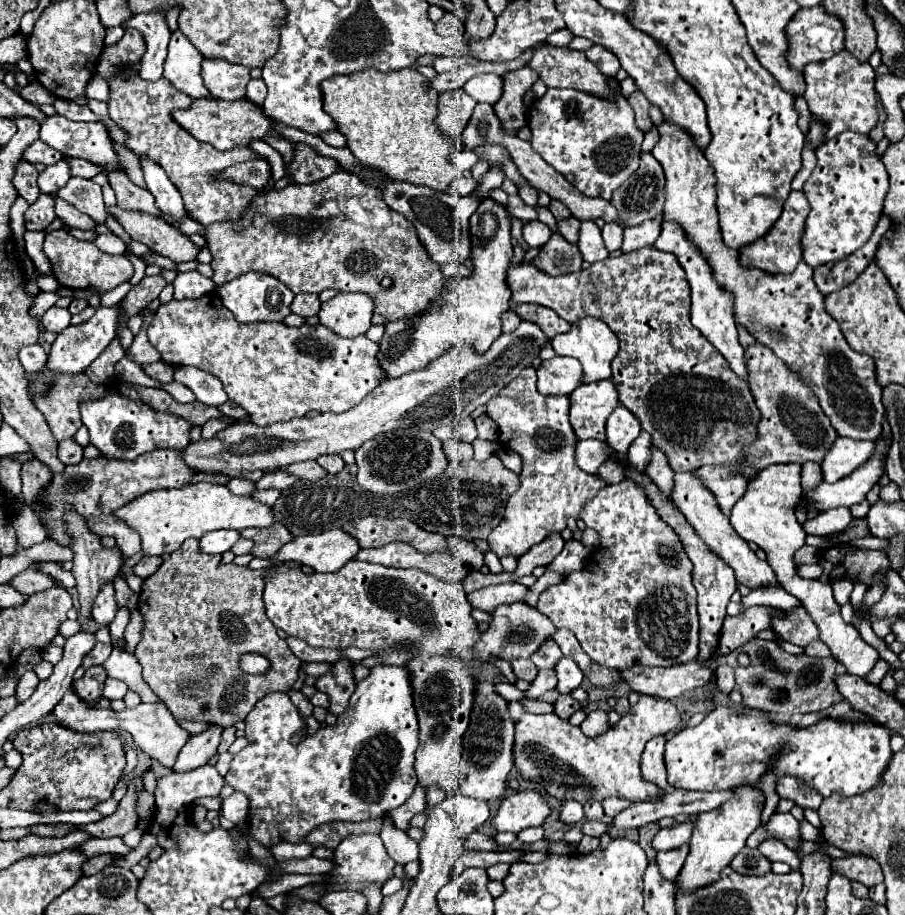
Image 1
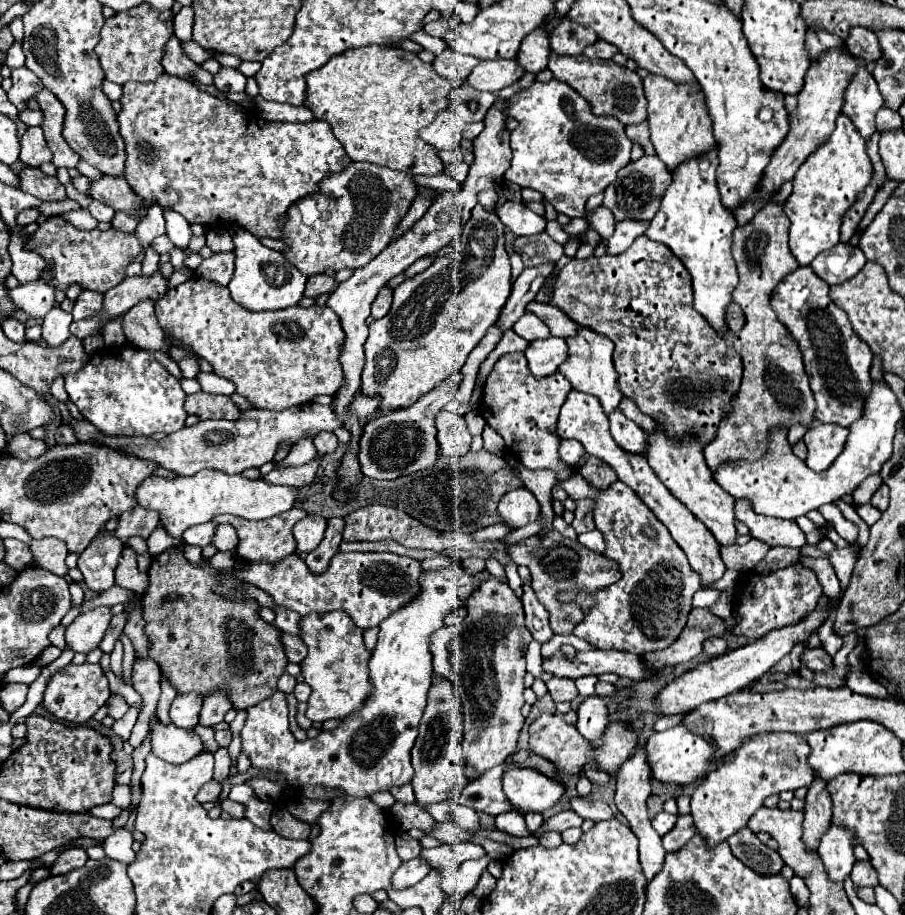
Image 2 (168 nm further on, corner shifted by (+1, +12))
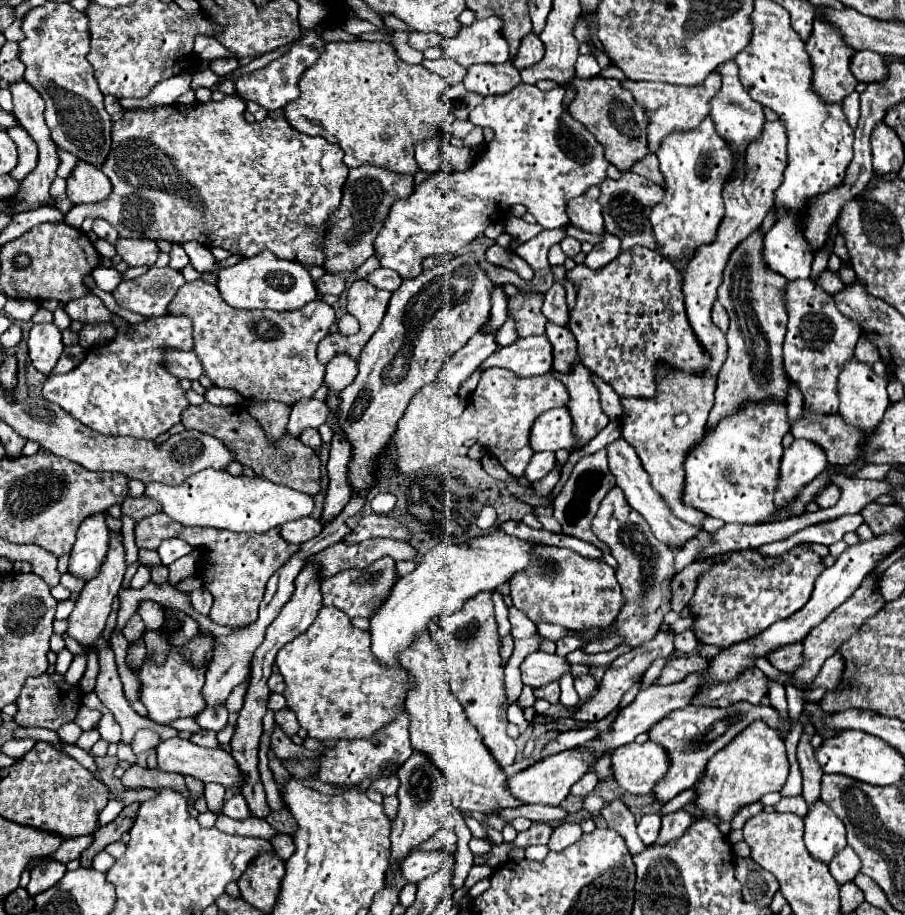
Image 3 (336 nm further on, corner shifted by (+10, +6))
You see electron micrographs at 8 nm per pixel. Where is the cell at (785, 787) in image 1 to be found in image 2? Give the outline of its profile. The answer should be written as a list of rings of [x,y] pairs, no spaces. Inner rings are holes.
[[[767,733],[743,743],[735,751],[735,759],[709,773],[691,797],[691,817],[703,843],[709,849],[715,849],[729,835],[741,831],[749,817],[761,809],[765,797],[781,791],[795,791],[799,787],[811,787],[815,773],[807,763],[807,755],[809,747],[805,737],[795,733]]]

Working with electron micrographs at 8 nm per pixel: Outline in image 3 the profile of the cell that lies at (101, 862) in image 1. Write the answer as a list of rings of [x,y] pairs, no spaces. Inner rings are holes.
[[[50,861],[44,865],[38,865],[36,869],[32,869],[30,873],[30,883],[26,887],[26,891],[34,897],[46,889],[50,889],[52,885],[56,885],[58,879],[62,879],[62,875],[66,873],[66,865],[58,863],[58,861]]]

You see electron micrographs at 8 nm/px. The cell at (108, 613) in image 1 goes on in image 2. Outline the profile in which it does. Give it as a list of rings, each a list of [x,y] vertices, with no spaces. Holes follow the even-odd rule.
[[[101,531],[91,541],[91,545],[79,555],[77,567],[85,577],[83,581],[87,589],[95,593],[103,593],[115,585],[113,571],[117,567],[121,549],[123,549],[123,543],[119,543],[115,535],[111,535],[109,531]]]

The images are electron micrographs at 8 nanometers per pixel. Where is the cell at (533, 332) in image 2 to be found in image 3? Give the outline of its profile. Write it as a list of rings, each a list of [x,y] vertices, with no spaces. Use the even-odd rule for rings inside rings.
[[[508,319],[506,325],[502,325],[502,329],[496,333],[496,339],[498,339],[498,345],[500,345],[500,347],[512,345],[512,341],[518,339],[516,327],[514,327],[514,321],[512,321],[512,319]]]

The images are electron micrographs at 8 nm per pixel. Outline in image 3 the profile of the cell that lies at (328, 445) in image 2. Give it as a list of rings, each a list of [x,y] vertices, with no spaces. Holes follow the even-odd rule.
[[[304,429],[304,431],[300,433],[300,441],[302,441],[304,445],[312,447],[312,449],[316,449],[316,447],[322,445],[322,439],[320,439],[318,429]]]

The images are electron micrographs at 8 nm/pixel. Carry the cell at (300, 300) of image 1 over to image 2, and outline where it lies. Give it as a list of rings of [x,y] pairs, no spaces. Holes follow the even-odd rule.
[[[313,275],[307,279],[307,287],[305,287],[305,297],[319,297],[321,293],[331,293],[335,289],[335,279],[331,275]]]

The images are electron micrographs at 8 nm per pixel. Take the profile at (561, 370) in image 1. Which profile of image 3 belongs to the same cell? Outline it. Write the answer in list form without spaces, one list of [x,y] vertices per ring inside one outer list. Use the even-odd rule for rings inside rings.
[[[546,335],[516,339],[512,345],[492,353],[480,369],[504,367],[520,377],[542,375],[552,369],[552,345]]]

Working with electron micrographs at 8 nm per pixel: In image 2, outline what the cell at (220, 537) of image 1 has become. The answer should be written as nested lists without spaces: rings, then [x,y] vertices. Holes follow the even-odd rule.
[[[207,521],[207,523],[201,523],[201,525],[189,527],[189,529],[183,533],[181,539],[183,539],[185,543],[189,543],[189,545],[205,547],[205,545],[211,545],[211,543],[213,543],[213,537],[215,537],[217,527],[219,527],[219,523]]]

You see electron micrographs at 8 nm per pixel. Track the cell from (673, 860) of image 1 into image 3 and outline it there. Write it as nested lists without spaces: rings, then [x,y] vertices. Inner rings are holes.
[[[678,809],[674,813],[662,815],[662,829],[658,835],[658,845],[666,845],[668,841],[674,841],[682,837],[682,833],[692,825],[692,815],[686,809]]]

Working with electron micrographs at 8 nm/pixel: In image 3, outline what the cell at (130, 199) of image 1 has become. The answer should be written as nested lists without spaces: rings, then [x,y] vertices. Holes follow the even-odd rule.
[[[46,1],[42,7],[36,7],[26,13],[22,23],[26,39],[20,43],[20,59],[26,65],[24,79],[42,95],[46,103],[46,125],[52,131],[54,143],[76,155],[78,159],[84,159],[96,167],[100,167],[106,161],[106,155],[110,153],[110,129],[112,119],[104,109],[104,95],[98,89],[98,83],[94,79],[92,65],[86,61],[86,53],[90,49],[90,33],[88,33],[88,17],[80,11],[76,11],[68,3],[52,3]]]

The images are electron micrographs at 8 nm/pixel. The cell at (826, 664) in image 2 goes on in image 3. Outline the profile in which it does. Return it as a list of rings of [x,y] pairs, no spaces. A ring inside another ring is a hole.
[[[786,645],[786,649],[774,649],[770,663],[784,673],[792,673],[802,663],[802,645]]]

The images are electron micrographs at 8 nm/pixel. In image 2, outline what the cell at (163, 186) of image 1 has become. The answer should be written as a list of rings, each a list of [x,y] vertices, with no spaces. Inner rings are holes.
[[[165,209],[163,215],[165,215],[167,235],[169,235],[169,239],[171,239],[177,247],[187,249],[189,239],[191,239],[191,229],[189,229],[187,219],[183,219],[183,215],[179,215],[179,213],[173,211],[173,209]]]

